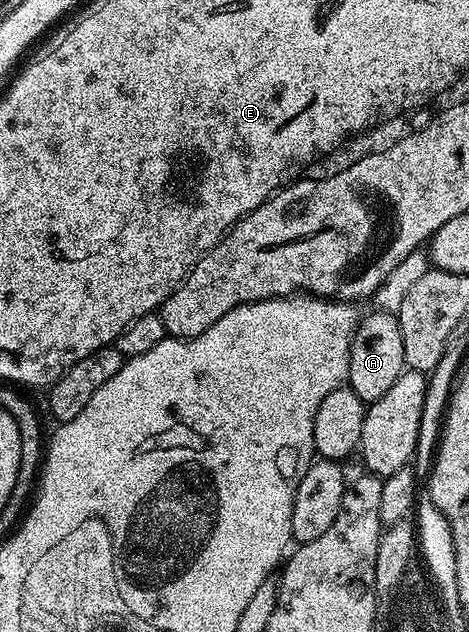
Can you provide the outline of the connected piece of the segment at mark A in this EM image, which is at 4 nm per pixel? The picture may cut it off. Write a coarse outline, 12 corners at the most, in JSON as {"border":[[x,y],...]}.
{"border":[[392,311],[363,314],[346,385],[382,399],[406,368]]}

